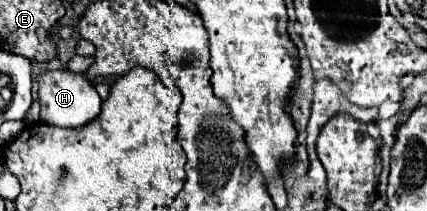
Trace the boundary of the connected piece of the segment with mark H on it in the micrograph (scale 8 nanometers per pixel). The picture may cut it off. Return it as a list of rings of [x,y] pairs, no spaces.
[[[46,71],[38,79],[40,79],[40,103],[42,103],[40,121],[42,123],[76,129],[92,123],[100,115],[102,99],[96,93],[94,85],[84,79],[84,75],[76,75],[70,71]]]

